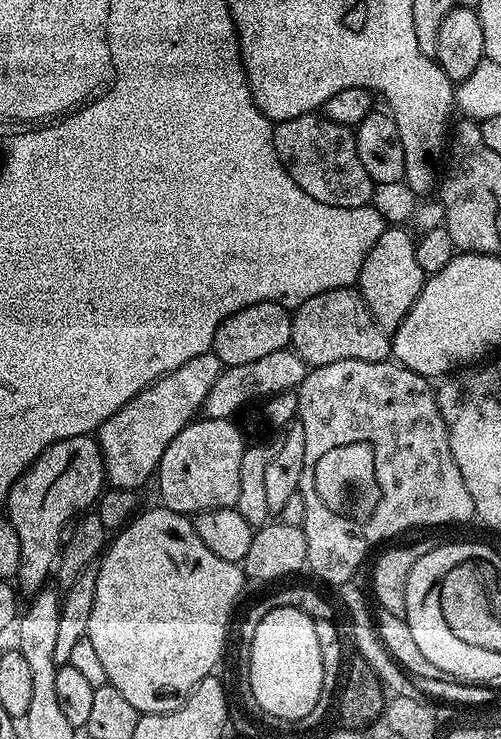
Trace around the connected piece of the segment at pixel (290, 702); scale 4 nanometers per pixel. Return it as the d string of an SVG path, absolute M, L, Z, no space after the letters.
M279 608L270 610L270 614L266 614L262 622L258 622L258 626L251 629L253 642L249 658L250 686L253 688L257 706L264 714L271 716L273 721L305 721L317 709L324 675L322 674L322 650L318 646L319 630L316 629L316 623L317 621L307 616L302 610Z

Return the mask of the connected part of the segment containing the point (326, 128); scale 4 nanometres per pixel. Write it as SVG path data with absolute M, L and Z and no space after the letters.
M309 114L281 120L273 127L272 144L282 166L310 198L326 206L363 208L371 205L374 181L358 158L356 137L347 124L329 120L323 114Z

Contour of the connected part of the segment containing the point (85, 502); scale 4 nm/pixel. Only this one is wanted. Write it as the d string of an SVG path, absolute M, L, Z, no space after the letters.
M91 435L75 436L54 442L16 479L8 495L6 519L12 523L14 530L18 530L18 542L22 542L22 562L18 566L15 578L21 593L35 594L49 583L48 576L50 580L62 547L59 540L62 526L77 514L91 509L99 501L105 488L104 459L100 453L99 443Z

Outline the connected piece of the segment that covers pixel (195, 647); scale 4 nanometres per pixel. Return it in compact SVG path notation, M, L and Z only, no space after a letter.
M155 507L129 520L115 533L116 541L114 536L107 545L98 564L94 610L90 610L86 637L98 653L98 662L102 662L106 670L108 683L141 714L178 710L198 682L217 671L225 655L228 624L234 616L232 607L246 585L243 567L218 558L218 554L198 538L195 523L185 513Z

